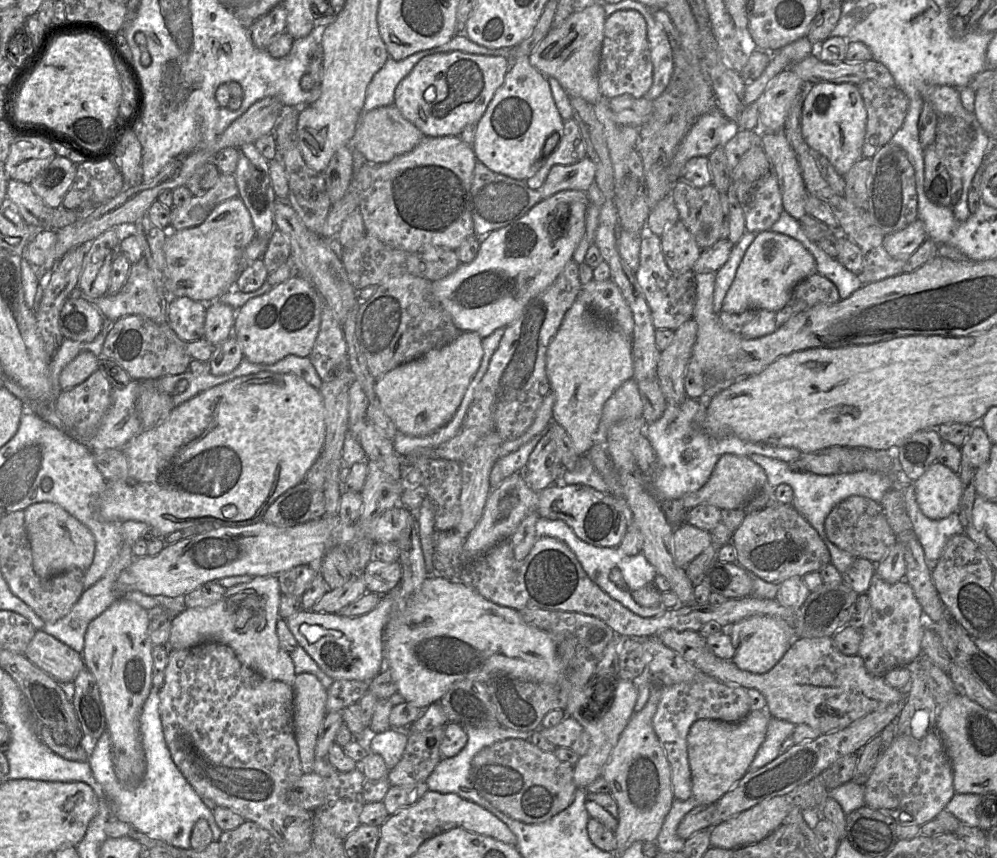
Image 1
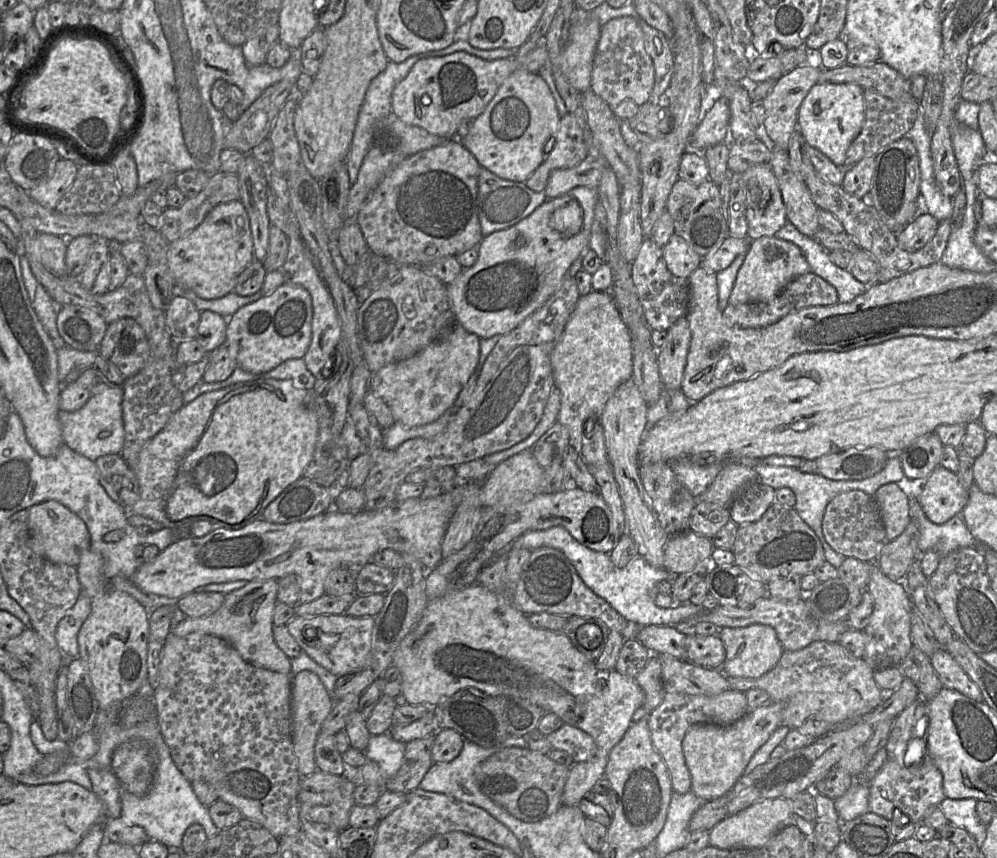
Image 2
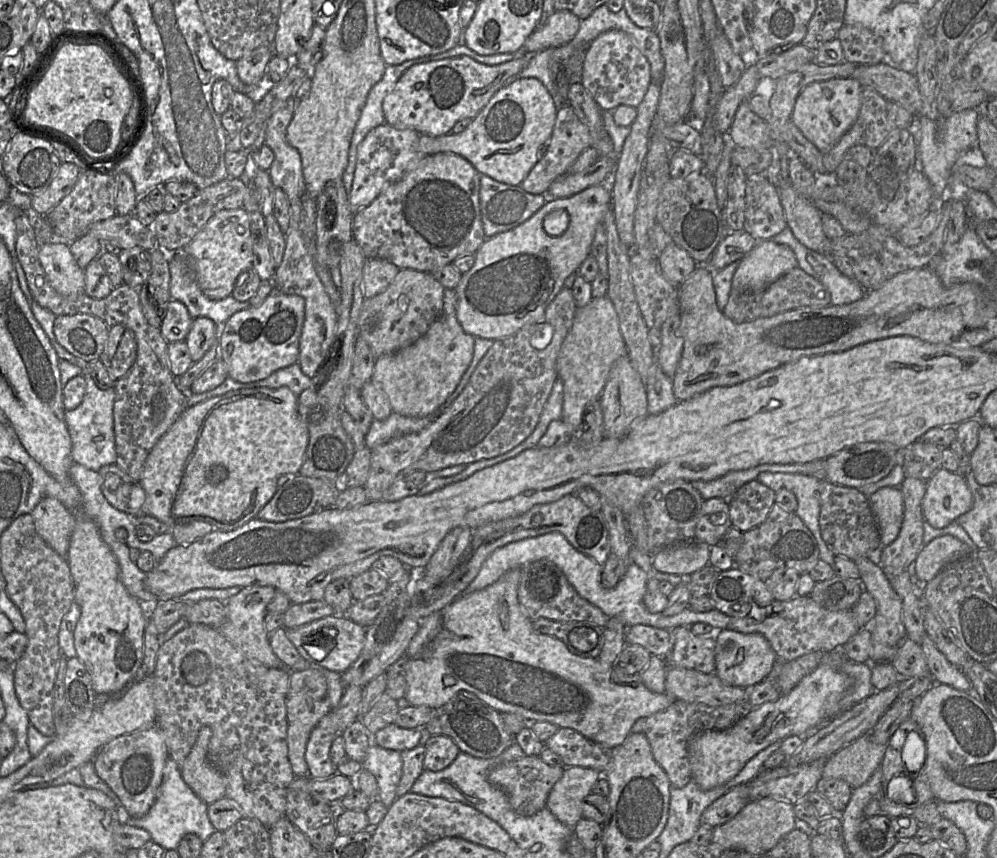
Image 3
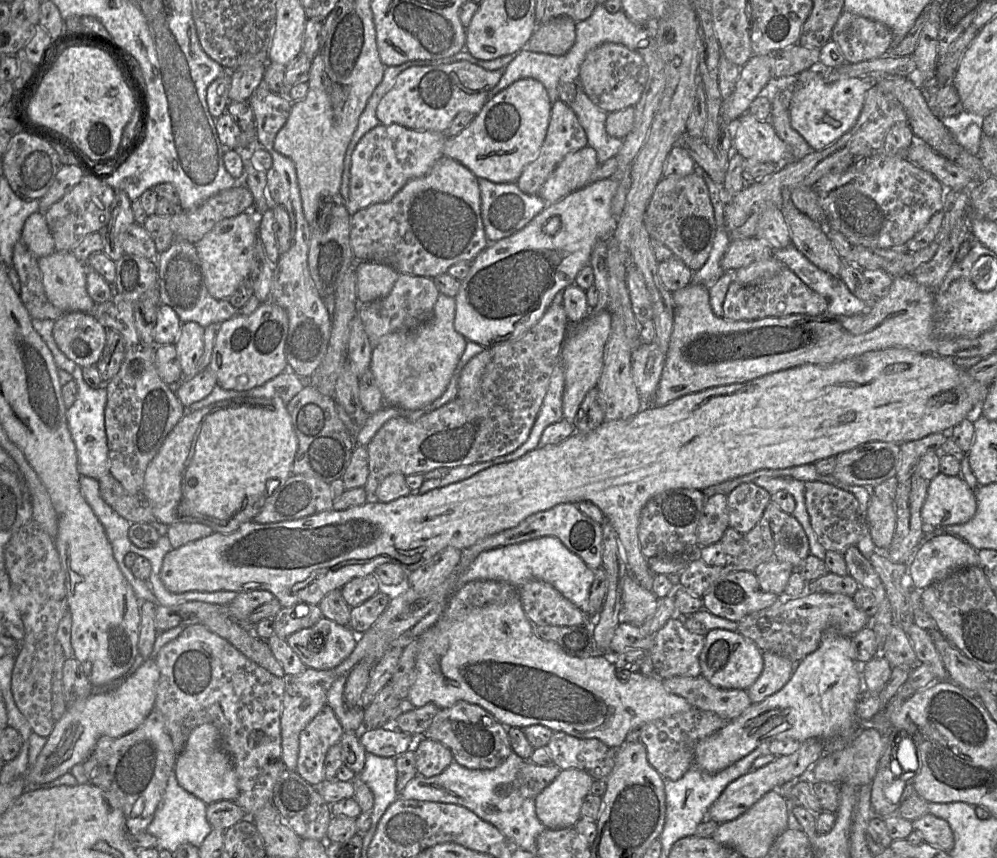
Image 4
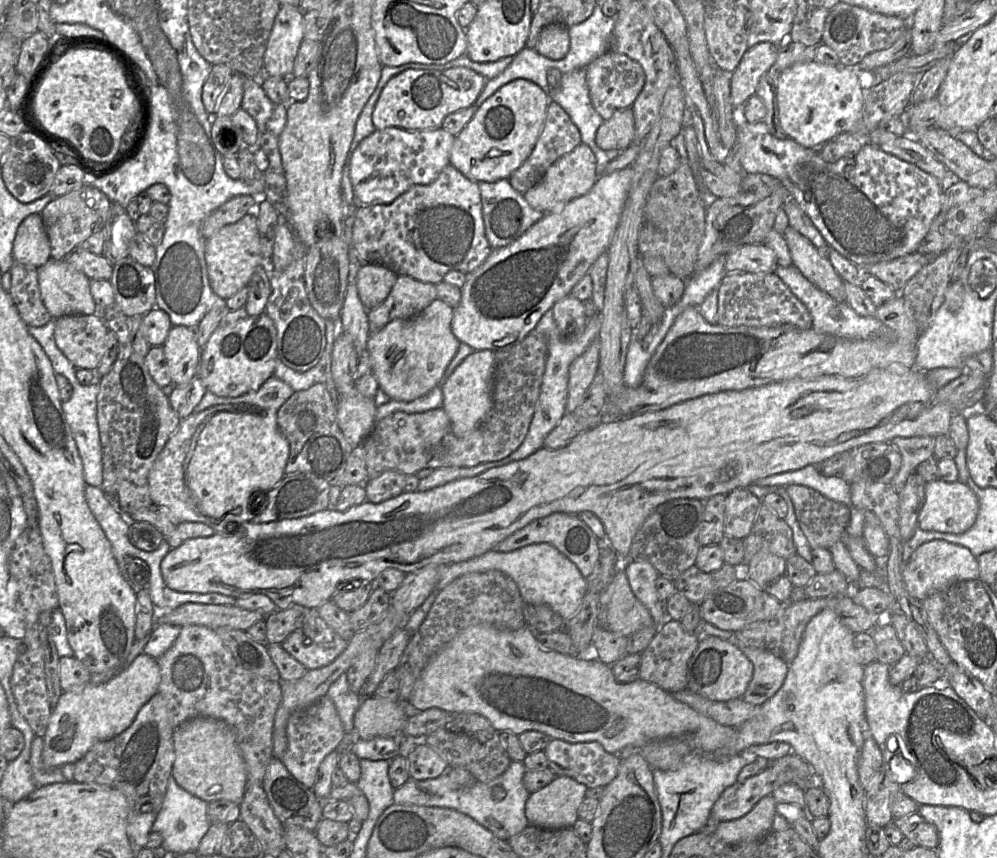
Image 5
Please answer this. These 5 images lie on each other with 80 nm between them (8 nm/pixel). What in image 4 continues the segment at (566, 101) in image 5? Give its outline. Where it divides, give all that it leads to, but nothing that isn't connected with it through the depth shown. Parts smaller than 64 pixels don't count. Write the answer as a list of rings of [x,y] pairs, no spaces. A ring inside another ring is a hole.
[[[580,86],[575,100],[569,106],[586,133],[588,146],[597,152],[598,164],[616,157],[622,148],[623,140],[611,137],[606,132],[608,113],[597,107]]]

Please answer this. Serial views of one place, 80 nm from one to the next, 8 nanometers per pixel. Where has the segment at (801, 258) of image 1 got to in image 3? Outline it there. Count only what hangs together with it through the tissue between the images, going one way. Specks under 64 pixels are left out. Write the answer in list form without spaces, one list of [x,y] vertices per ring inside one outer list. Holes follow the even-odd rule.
[[[772,240],[759,241],[741,260],[732,279],[735,292],[760,292],[797,267],[794,252]]]

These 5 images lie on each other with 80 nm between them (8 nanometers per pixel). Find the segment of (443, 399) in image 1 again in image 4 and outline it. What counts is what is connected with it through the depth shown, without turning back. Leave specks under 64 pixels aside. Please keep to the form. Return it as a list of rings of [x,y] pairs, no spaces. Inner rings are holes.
[[[439,294],[432,318],[410,331],[383,336],[372,348],[370,370],[390,406],[421,409],[447,389],[468,340],[454,327],[456,299]]]

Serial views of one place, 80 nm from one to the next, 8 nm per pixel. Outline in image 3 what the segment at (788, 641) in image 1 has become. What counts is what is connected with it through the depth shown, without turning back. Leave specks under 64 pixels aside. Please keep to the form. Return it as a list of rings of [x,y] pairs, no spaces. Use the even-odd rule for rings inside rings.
[[[731,629],[717,630],[715,633],[715,674],[726,684],[749,691],[763,681],[778,660],[768,640],[760,633],[744,634]]]

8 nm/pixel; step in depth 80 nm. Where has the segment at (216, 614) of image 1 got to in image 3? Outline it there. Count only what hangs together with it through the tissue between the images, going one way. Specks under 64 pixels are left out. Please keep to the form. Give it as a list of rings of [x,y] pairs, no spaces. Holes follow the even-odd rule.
[[[248,586],[233,595],[228,601],[227,619],[218,627],[218,631],[230,641],[248,659],[270,668],[282,668],[282,662],[273,652],[269,633],[265,629],[264,618],[267,614],[267,605],[273,599],[276,589],[272,586]]]

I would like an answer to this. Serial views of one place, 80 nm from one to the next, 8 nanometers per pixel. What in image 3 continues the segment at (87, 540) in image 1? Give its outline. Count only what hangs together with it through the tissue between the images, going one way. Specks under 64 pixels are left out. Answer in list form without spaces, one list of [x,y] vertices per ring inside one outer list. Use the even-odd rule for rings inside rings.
[[[43,497],[30,512],[39,536],[61,557],[66,558],[77,514],[58,499]]]

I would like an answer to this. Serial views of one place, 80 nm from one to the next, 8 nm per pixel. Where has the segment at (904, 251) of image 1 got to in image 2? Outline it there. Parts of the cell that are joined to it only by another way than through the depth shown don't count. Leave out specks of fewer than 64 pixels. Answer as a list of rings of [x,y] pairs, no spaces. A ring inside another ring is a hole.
[[[929,213],[916,217],[897,231],[897,242],[901,249],[915,251],[922,248],[935,234],[938,221]]]

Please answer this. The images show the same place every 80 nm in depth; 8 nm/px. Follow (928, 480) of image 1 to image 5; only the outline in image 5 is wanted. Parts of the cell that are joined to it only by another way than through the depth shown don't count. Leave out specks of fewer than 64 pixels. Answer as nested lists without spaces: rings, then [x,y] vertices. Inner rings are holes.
[[[938,478],[925,486],[925,498],[918,513],[918,528],[924,531],[937,531],[962,534],[972,527],[979,510],[975,493],[963,482],[945,482]]]

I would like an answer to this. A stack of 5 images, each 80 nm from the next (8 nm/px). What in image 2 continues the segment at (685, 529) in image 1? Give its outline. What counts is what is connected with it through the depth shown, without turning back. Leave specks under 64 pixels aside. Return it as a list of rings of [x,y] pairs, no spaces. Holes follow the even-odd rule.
[[[692,530],[671,536],[664,550],[664,564],[674,576],[688,573],[697,565],[711,562],[715,546],[713,540]]]

